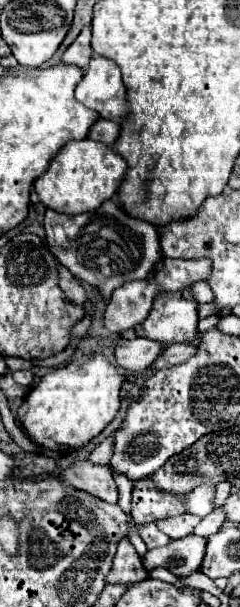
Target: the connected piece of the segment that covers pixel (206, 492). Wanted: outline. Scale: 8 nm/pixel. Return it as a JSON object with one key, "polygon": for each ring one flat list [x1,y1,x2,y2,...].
{"polygon":[[202,486,190,494,186,494,186,504,188,504,188,512,196,514,200,518,204,518,208,512,214,510,212,506,212,498,214,498,214,486]]}

